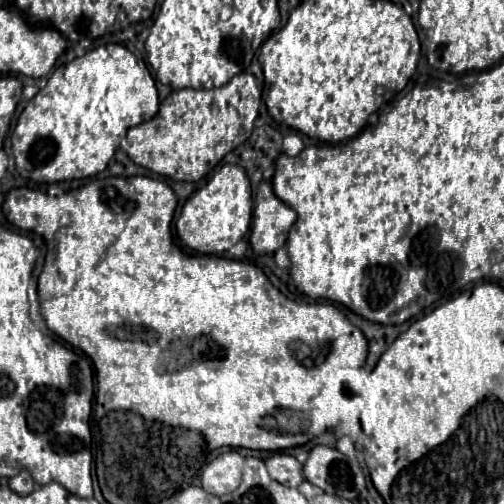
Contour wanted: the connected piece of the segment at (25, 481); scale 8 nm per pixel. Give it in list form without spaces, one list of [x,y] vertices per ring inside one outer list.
[[[21,470],[17,476],[9,478],[9,484],[7,484],[7,486],[9,486],[13,492],[17,492],[17,494],[27,496],[27,494],[33,492],[35,482],[33,482],[33,478],[27,474],[27,470]]]

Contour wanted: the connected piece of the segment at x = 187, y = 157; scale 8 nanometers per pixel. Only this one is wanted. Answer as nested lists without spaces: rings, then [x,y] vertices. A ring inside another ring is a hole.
[[[241,72],[227,84],[211,90],[173,90],[171,96],[161,102],[155,118],[127,130],[127,154],[135,164],[157,175],[197,182],[211,172],[227,152],[251,136],[253,122],[259,116],[261,96],[261,86],[249,72]]]

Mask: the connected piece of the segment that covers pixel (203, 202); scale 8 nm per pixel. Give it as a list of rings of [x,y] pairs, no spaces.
[[[223,164],[211,174],[207,184],[185,202],[175,230],[181,243],[195,252],[223,254],[245,236],[251,218],[253,200],[247,172],[237,164]]]

